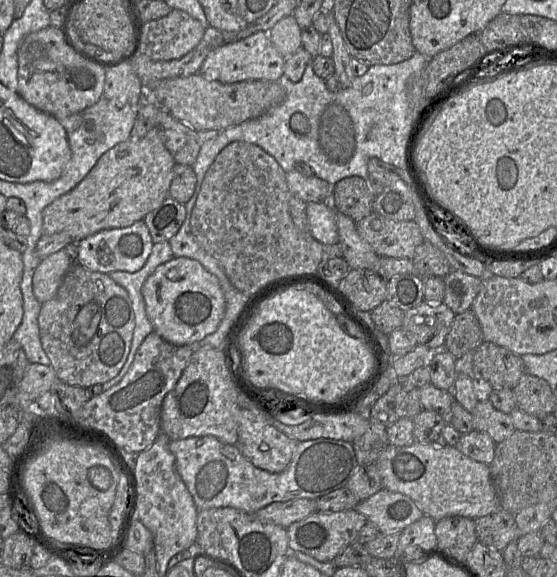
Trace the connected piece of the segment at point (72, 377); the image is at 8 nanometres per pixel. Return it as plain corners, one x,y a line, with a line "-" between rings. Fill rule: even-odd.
72,264
54,297
41,304
38,326
42,348
57,378
71,386
90,388
114,378
123,367
130,351
135,319
127,291
108,273

